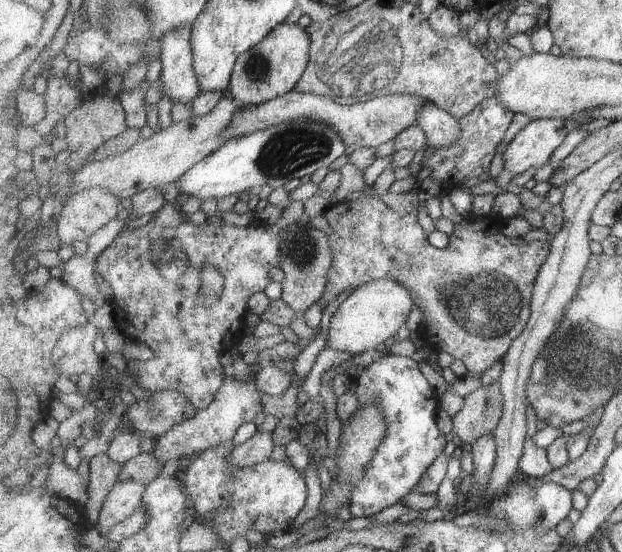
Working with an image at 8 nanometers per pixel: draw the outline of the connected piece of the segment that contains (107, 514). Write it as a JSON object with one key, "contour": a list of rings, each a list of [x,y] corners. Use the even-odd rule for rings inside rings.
{"contour":[[[133,480],[119,481],[105,500],[101,515],[96,525],[100,534],[105,536],[120,523],[129,519],[138,509],[147,486]]]}

